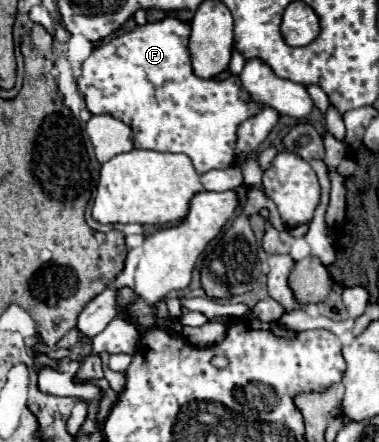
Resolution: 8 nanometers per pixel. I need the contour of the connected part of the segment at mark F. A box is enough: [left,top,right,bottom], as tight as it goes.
[76,16,264,174]

